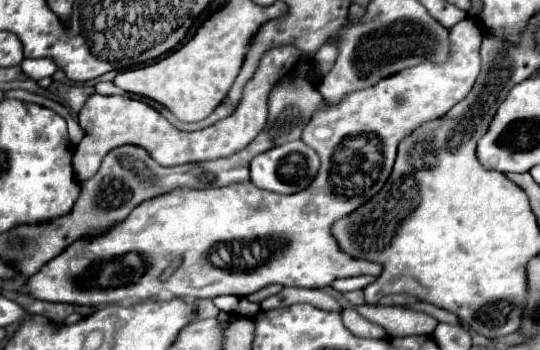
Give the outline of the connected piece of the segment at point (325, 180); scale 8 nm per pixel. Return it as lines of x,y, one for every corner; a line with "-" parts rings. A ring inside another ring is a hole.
462,20
458,24
452,26
450,30
450,38
452,38
452,54
448,56
446,62
442,64
418,64
418,66
412,66
412,68
406,68
398,74
392,74
388,78
382,78
378,84
374,84
372,88
366,88
366,90
358,90
358,92
352,92
348,96
344,96
344,100
336,106
330,106
326,104
324,110
318,110
312,120
308,122
308,126
304,128
302,132
302,140
304,144
308,144
310,148
314,148
322,160
322,166
318,170
318,178
316,182
312,182
312,186
308,186
306,190
302,190
300,194
290,194
290,196
282,196
282,194
272,194
268,190
260,190
256,186
252,186
252,182
246,182
246,184
240,184
240,186
226,186
220,188
210,189
181,189
178,188
172,191
172,194
162,194
162,196
156,196
152,200
146,200
142,202
140,206
136,206
128,218
124,218
122,222
114,224
110,230
106,230
104,234
98,234
98,236
90,236
90,238
80,238
76,242
72,242
72,246
68,246
62,254
58,254
56,258
52,258
52,262
46,262
40,272
36,272
32,278
28,278
26,282
26,292
38,300
44,300
44,302
68,302
68,304
82,304
82,306
100,306
100,304
114,304
114,302
142,302
142,300
148,300
148,298
158,298
162,292
170,292
174,298
216,298
216,296
222,296
222,294
234,294
234,296
248,296
268,284
282,284
282,286
294,286
294,288
324,288
324,286
330,286
334,280
338,278
352,278
352,276
364,276
364,274
370,274
370,276
378,276
380,274
380,264
374,264
374,262
368,262
368,260
354,260
350,258
348,254
344,254
334,236
330,234
330,226
342,218
344,214
350,214
352,210
356,210
358,206
362,206
368,198
372,198
382,186
384,182
388,180
390,172
392,172
392,166
394,166
394,160
396,160
396,150
398,150
398,144
408,136
412,134
418,126
422,126
424,122
430,122
434,118
440,118
444,116
454,104
458,104
460,100
464,100
468,96
468,92
472,90
474,86
474,80
480,72
480,56
478,56
478,50
480,50
480,42
482,42
482,26
476,22
476,20
-
220,242
232,242
232,260
234,262
234,268
220,268
220,266
214,266
208,256
210,252
216,254
216,244

